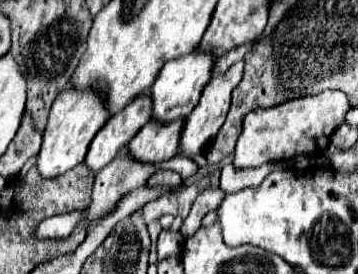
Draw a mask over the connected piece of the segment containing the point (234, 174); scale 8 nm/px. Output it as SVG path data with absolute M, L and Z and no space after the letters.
M228 163L222 167L220 189L224 189L226 193L236 193L246 187L256 187L264 181L264 177L272 169L288 169L288 163L268 163L268 165L260 165L258 169L238 169L232 167L232 163Z

